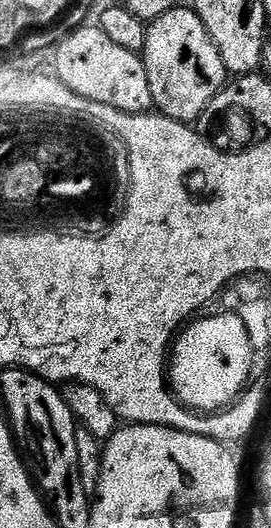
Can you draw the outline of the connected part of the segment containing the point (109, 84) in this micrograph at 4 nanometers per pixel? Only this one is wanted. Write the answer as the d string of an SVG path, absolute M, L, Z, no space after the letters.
M98 25L77 27L67 33L69 35L65 39L63 36L54 48L59 86L72 92L77 99L94 101L110 109L122 109L122 113L147 115L153 110L150 77L141 56L121 49L102 33Z

